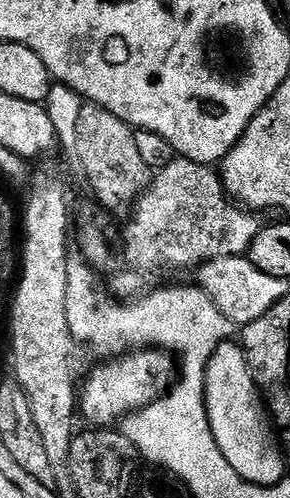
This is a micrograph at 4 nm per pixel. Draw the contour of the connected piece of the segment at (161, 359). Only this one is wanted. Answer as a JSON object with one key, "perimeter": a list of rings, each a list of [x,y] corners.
{"perimeter":[[[155,347],[129,351],[115,359],[105,360],[88,378],[78,393],[78,409],[92,427],[112,427],[129,413],[163,397],[178,377],[178,365],[173,354]]]}

